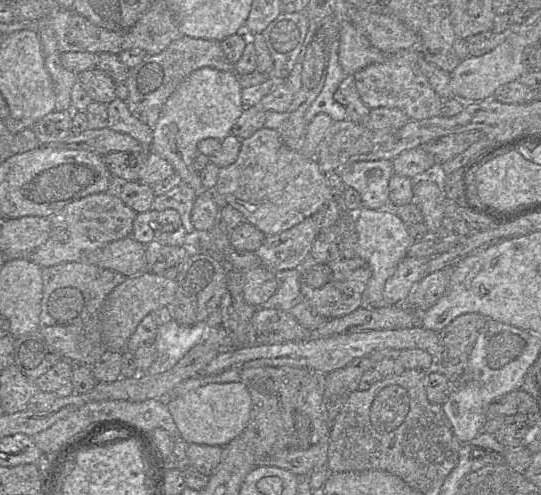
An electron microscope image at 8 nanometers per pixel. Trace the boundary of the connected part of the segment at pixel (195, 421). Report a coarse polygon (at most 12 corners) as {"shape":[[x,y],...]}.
{"shape":[[242,382],[166,399],[187,444],[226,446],[250,418]]}

